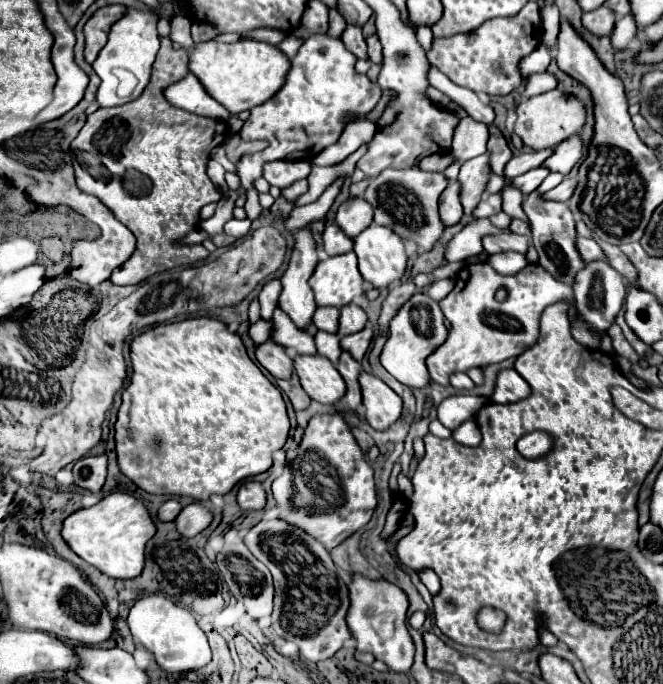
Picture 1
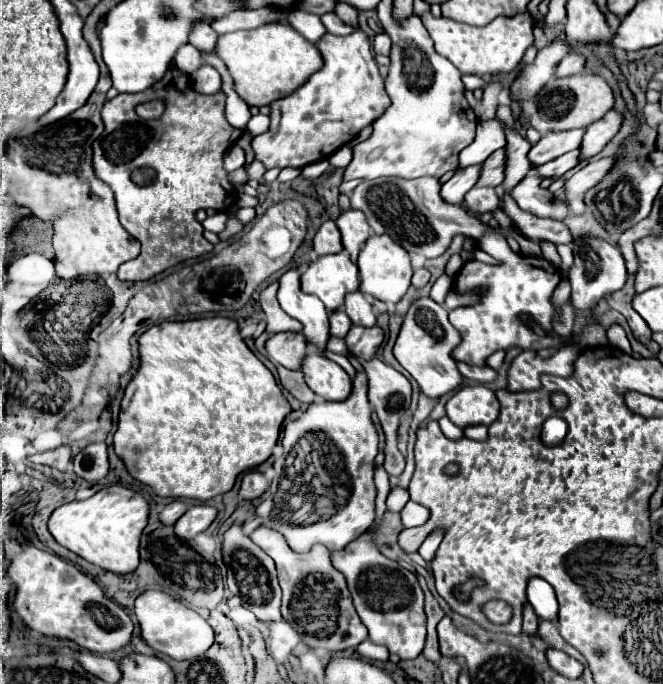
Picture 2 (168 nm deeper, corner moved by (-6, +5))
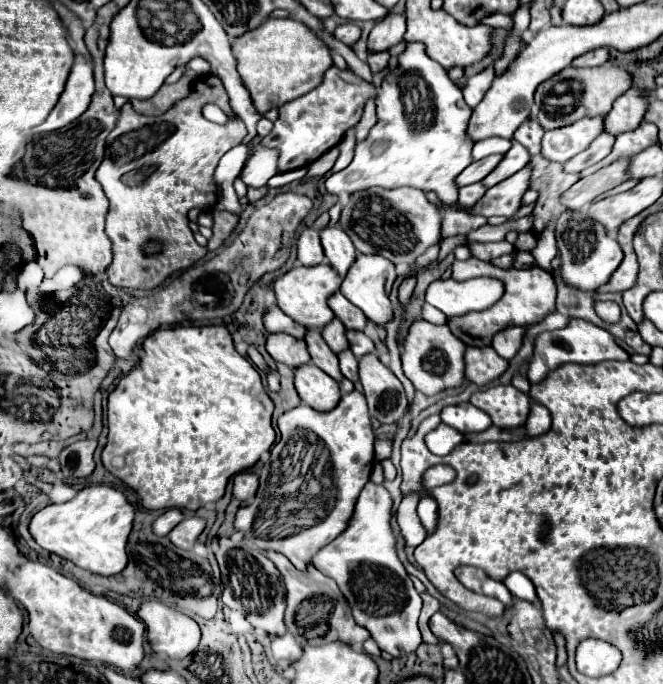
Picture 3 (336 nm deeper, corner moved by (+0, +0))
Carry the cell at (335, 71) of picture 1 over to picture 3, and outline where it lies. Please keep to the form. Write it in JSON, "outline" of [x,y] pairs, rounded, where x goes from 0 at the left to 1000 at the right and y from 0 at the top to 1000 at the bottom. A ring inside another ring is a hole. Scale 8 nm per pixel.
{"outline":[[[498,96],[489,105],[489,117],[483,126],[422,155],[422,170],[413,178],[410,193],[401,202],[395,202],[398,213],[419,219],[419,249],[434,251],[468,243],[489,222],[510,213],[519,205],[522,193],[543,175],[549,152],[558,143],[567,143],[564,123],[537,111],[528,99],[513,102],[507,96]]]}

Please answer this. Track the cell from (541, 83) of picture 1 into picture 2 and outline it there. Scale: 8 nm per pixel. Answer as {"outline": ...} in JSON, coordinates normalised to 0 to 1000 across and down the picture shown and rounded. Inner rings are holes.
{"outline":[[[860,77],[854,86],[845,89],[839,113],[857,113],[857,110],[875,110],[881,107],[884,83],[878,77]]]}

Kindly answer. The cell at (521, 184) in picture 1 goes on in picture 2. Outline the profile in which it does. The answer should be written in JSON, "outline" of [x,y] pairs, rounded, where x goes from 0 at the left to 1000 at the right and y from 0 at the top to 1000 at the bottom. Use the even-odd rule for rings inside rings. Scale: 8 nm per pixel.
{"outline":[[[866,218],[866,221],[848,227],[848,230],[836,232],[836,235],[830,235],[830,238],[821,238],[821,241],[808,244],[805,253],[808,253],[811,259],[845,259],[845,256],[851,256],[854,250],[872,244],[875,238],[878,238],[878,232],[875,232],[875,218]]]}

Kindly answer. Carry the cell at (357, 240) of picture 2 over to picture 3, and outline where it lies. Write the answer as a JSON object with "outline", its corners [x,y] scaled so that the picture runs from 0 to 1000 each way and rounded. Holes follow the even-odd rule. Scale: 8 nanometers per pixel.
{"outline":[[[492,330],[483,339],[483,348],[486,348],[489,371],[498,380],[498,389],[513,404],[522,404],[525,392],[537,380],[537,363],[531,360],[531,351],[525,348],[525,342],[519,342],[519,336],[513,336],[510,330]]]}

